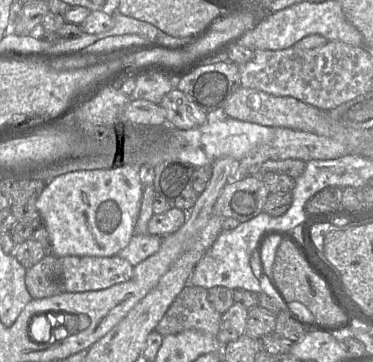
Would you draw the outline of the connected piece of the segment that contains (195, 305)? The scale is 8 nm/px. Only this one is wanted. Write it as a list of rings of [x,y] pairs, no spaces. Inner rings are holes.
[[[188,284],[170,305],[155,331],[166,336],[195,329],[217,336],[221,316],[209,302],[208,289]]]

